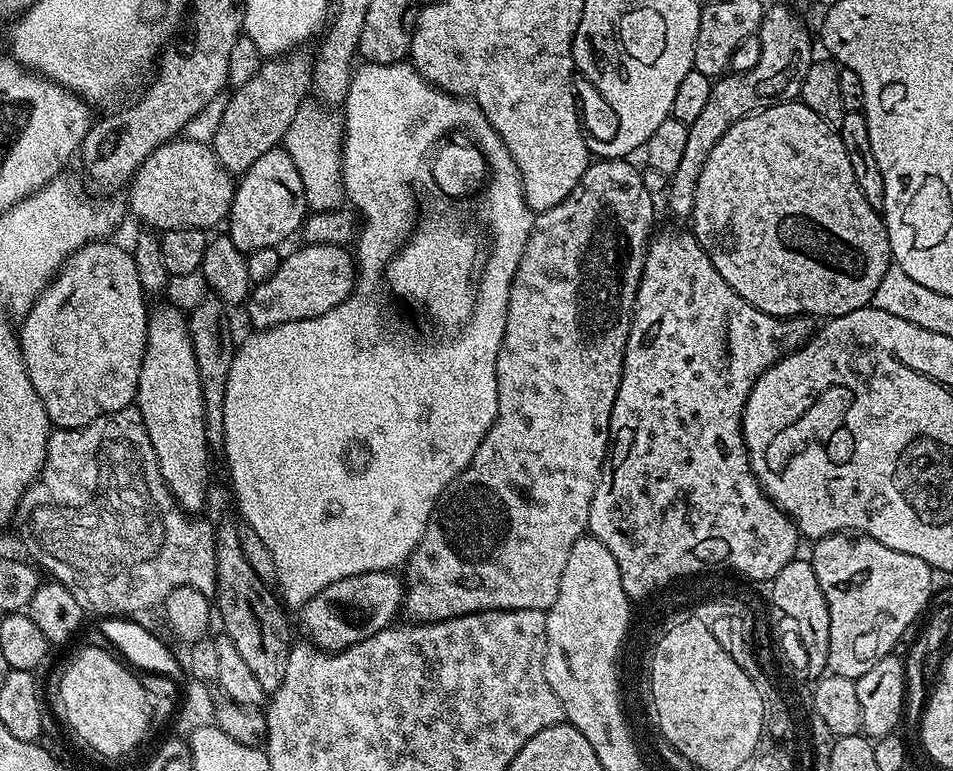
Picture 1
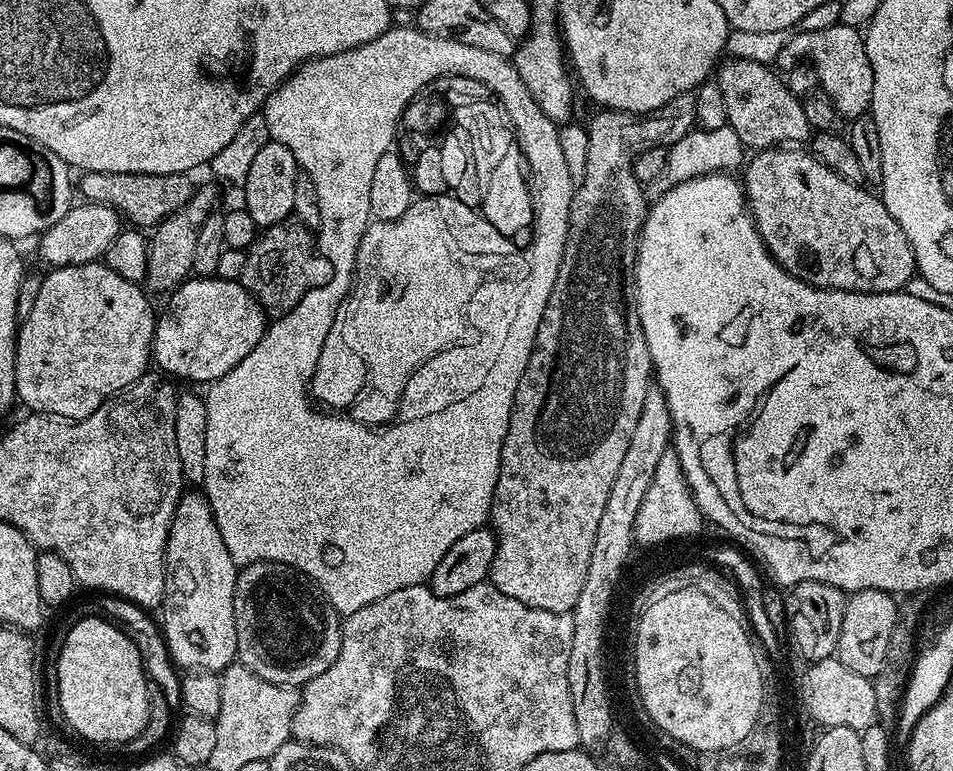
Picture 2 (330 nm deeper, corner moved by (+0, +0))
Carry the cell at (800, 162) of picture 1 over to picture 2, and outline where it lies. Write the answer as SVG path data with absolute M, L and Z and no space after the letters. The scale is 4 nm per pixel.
M796 146L766 148L757 151L753 156L756 157L753 160L751 157L743 169L743 172L745 171L744 176L742 175L744 198L748 201L748 210L752 213L752 221L756 223L756 228L760 232L761 238L764 239L764 245L767 246L768 252L787 272L814 285L815 288L833 288L839 292L898 292L907 285L908 279L916 272L916 259L902 226L898 226L898 222L894 222L890 210L886 210L883 199L877 193L875 196L874 193L867 192L867 187L843 180L838 174L834 174L834 170L826 167L818 157L813 156L811 151L801 150Z

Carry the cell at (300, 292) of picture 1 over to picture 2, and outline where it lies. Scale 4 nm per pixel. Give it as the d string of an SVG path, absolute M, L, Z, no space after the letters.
M212 276L189 278L171 293L170 299L168 309L159 313L156 322L156 332L152 336L152 360L161 373L177 381L197 380L204 386L222 378L222 374L230 374L230 370L234 370L234 366L238 366L238 362L258 346L266 327L264 308L252 293L241 286L239 280L226 281Z

